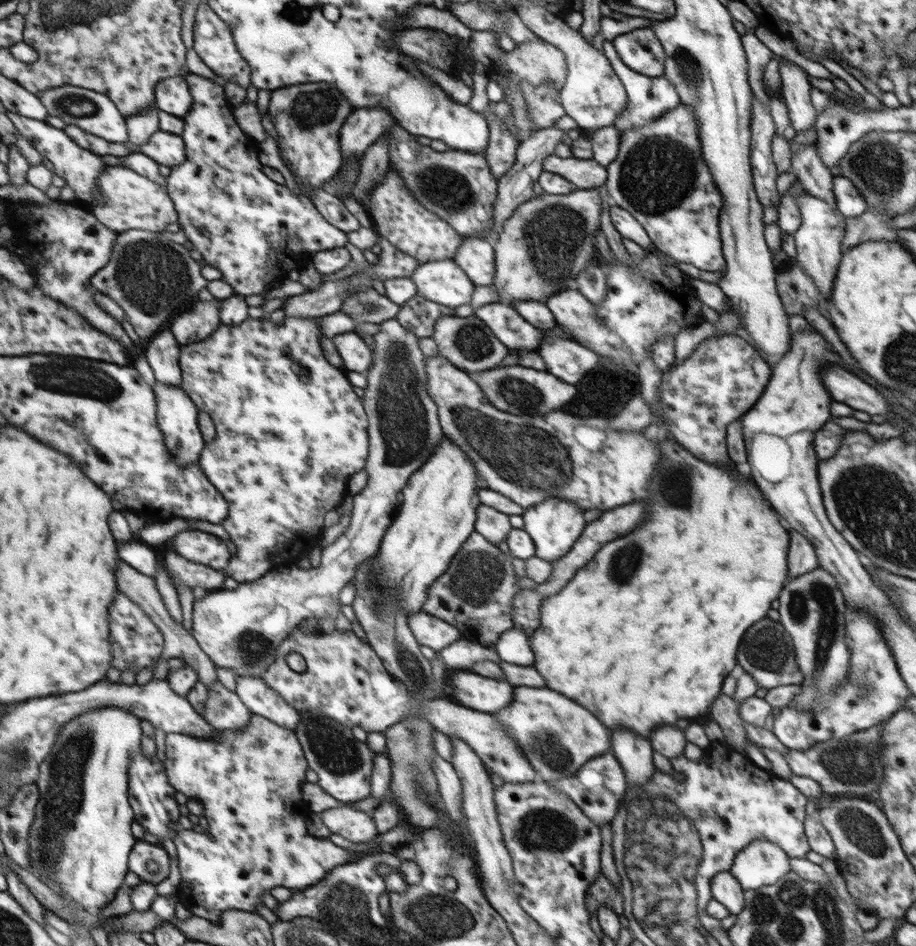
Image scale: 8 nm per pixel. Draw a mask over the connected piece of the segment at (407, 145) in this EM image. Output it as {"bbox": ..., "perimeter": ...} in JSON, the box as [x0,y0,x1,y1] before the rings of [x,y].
{"bbox":[384,124,498,236],"perimeter":[[[394,124],[384,135],[388,137],[390,163],[402,177],[408,190],[420,205],[428,211],[436,213],[461,236],[468,234],[481,234],[493,227],[494,217],[492,207],[498,195],[498,181],[492,176],[486,154],[471,153],[448,148],[446,151],[434,150],[430,145],[424,146],[416,138],[406,132],[398,124]]]}

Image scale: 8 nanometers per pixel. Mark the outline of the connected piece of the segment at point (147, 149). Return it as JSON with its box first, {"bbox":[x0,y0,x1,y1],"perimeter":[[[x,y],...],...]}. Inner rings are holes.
{"bbox":[141,130,186,167],"perimeter":[[[158,130],[141,146],[141,151],[153,158],[159,165],[175,167],[186,160],[186,142],[181,136]]]}

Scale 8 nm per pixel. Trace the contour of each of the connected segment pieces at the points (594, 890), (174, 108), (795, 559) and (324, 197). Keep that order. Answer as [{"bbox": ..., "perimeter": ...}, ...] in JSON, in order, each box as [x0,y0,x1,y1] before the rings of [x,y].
[{"bbox":[585,870,624,916],"perimeter":[[[601,870],[597,879],[591,885],[588,885],[585,904],[587,905],[587,911],[590,915],[596,914],[602,904],[611,908],[618,916],[622,915],[624,912],[624,899],[621,884],[619,889]]]},{"bbox":[155,76,195,118],"perimeter":[[[184,76],[168,78],[155,89],[155,102],[159,110],[182,118],[190,114],[195,100]]]},{"bbox":[788,529,819,580],"perimeter":[[[788,529],[790,546],[788,554],[788,580],[806,575],[819,566],[816,549],[803,534]]]},{"bbox":[310,188,361,232],"perimeter":[[[311,188],[310,199],[315,208],[332,226],[344,232],[354,232],[361,226],[358,219],[347,210],[343,200],[333,194],[328,194],[322,188]]]}]

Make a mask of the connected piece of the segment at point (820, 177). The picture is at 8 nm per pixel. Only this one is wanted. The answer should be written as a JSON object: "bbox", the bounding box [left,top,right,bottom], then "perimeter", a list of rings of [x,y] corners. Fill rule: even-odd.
{"bbox":[791,144,836,207],"perimeter":[[[814,144],[800,147],[791,157],[791,169],[808,195],[836,207],[833,194],[833,175],[818,156]]]}

